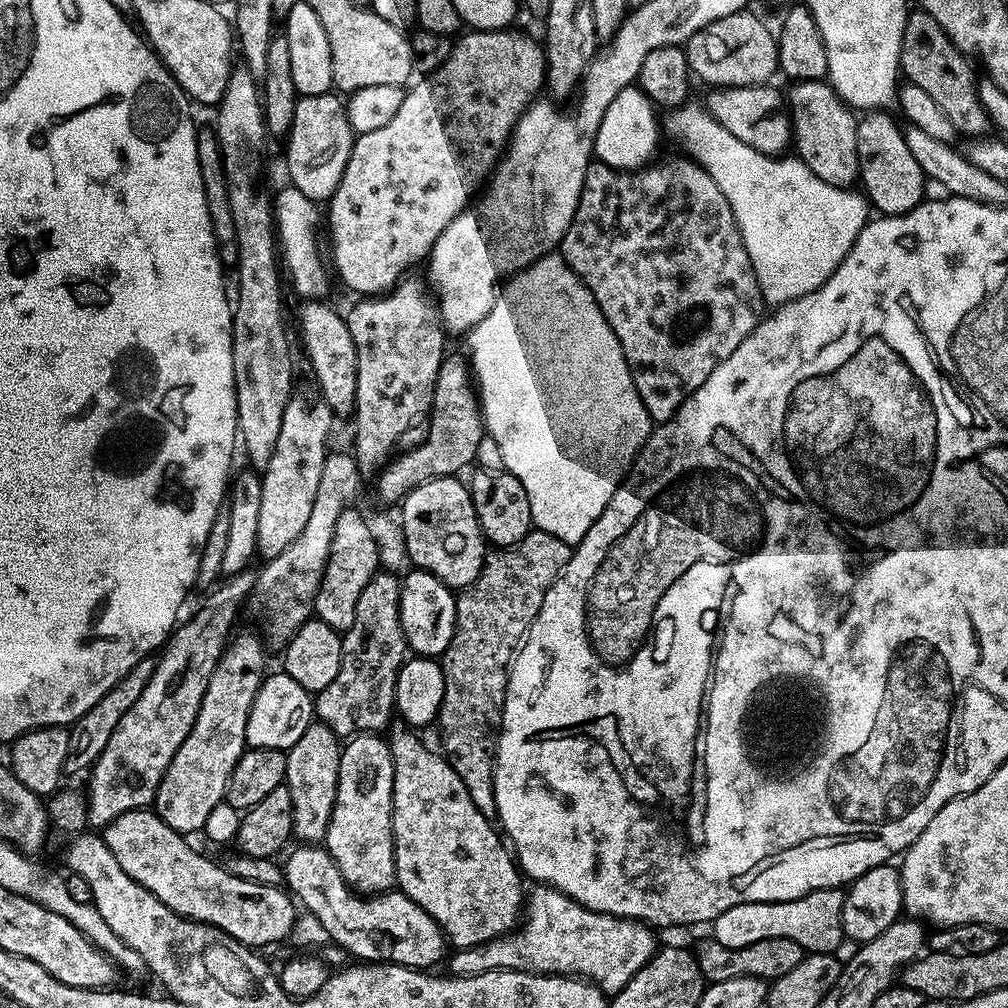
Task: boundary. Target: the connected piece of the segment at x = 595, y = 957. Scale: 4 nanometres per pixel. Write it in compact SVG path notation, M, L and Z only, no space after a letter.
M538 886L533 893L529 893L529 896L526 900L526 905L524 908L524 919L523 922L515 929L514 931L507 933L504 937L496 937L493 940L489 940L485 944L479 944L478 947L466 948L453 953L452 958L449 957L448 963L450 962L449 971L453 975L464 975L471 976L478 973L484 972L493 972L493 971L517 971L517 972L530 972L536 975L570 975L574 978L583 978L591 983L595 984L598 989L604 992L605 995L613 996L621 991L624 988L626 982L630 980L638 972L642 965L645 964L652 955L655 955L655 952L658 948L658 943L656 944L653 932L646 924L641 921L629 920L627 917L619 917L606 915L604 913L592 912L588 908L584 908L576 900L570 899L569 896L565 895L563 892L557 891L551 886Z

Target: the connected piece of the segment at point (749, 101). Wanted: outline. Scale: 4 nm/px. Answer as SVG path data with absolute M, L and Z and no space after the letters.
M755 84L753 88L716 88L709 92L712 93L706 101L708 112L723 128L730 130L738 142L746 142L746 146L774 157L779 157L787 144L789 147L793 139L792 122L789 113L782 107L782 96L772 86Z

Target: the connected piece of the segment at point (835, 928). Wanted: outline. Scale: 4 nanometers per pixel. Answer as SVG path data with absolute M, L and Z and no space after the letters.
M820 888L816 892L807 892L802 898L794 898L786 902L750 902L730 906L730 910L722 910L716 920L711 921L711 939L722 942L722 946L737 948L750 946L750 942L762 942L762 938L790 938L804 948L805 953L827 952L835 953L840 943L845 943L844 927L842 926L842 906L844 892L840 888Z

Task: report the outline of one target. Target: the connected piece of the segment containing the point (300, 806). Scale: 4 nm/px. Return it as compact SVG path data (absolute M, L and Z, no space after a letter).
M313 722L309 724L306 734L302 734L302 738L298 738L298 742L294 742L294 746L287 749L288 761L286 762L286 778L284 779L284 784L290 790L292 834L297 841L320 842L324 839L324 835L328 829L328 823L332 817L332 811L334 810L341 747L341 741L329 728L319 722Z

